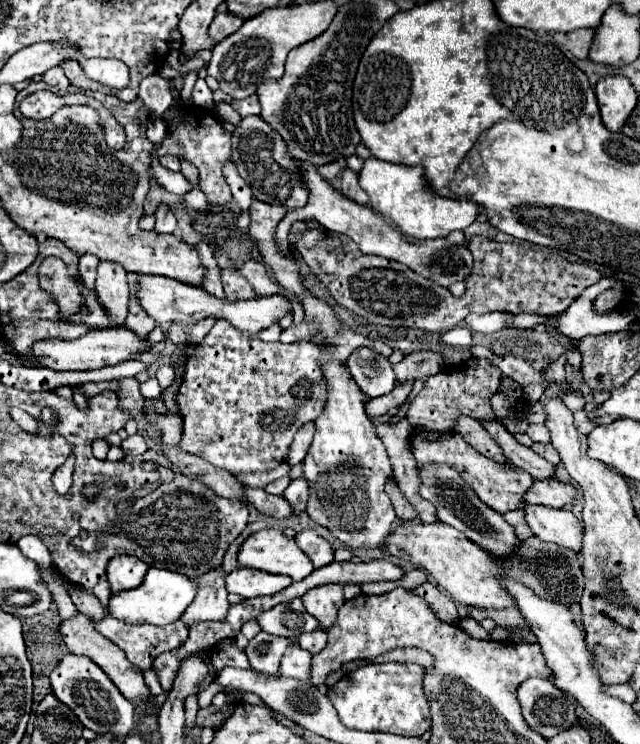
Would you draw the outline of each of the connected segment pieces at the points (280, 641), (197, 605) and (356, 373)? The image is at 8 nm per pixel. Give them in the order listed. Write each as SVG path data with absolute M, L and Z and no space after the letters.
M260 631L246 647L250 669L264 675L276 675L280 669L280 659L288 645L292 645L292 641Z
M212 569L194 579L194 583L198 585L196 597L184 611L184 617L180 617L186 625L200 621L222 621L226 617L230 603L226 599L228 591L224 579L226 577L224 573L220 573L220 569Z
M370 347L354 349L348 357L354 381L368 397L382 397L396 387L392 363Z

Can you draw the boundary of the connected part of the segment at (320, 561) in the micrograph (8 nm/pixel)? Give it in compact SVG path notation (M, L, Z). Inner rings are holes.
M300 531L296 535L296 543L312 559L316 569L330 565L334 561L334 551L332 551L330 541L320 537L316 531Z

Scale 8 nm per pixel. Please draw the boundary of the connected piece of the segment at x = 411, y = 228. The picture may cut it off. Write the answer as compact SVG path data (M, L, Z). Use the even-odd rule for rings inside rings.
M370 157L364 161L364 169L360 171L360 185L370 197L370 205L390 217L404 233L420 239L436 239L448 237L448 233L460 229L464 231L470 223L474 223L478 215L478 205L466 199L448 199L432 193L428 189L428 181L424 177L422 167L404 167L380 161Z

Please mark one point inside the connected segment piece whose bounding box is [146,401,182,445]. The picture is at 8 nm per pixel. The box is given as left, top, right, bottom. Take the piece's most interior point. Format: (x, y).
(171, 425)

